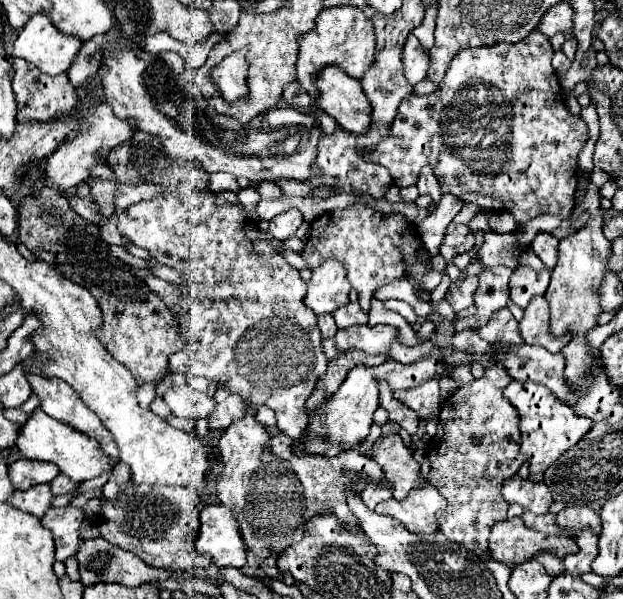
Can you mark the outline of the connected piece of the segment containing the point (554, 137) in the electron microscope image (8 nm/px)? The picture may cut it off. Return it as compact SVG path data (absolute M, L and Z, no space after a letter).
M540 31L530 33L516 45L500 43L480 49L462 49L452 59L438 89L426 97L408 95L400 103L388 139L380 141L374 149L358 147L358 153L368 163L384 165L398 187L416 185L422 167L430 165L442 193L452 193L464 203L478 205L482 211L508 211L516 223L530 221L548 211L567 219L575 203L576 161L588 141L588 127L566 109L552 57L550 41Z

